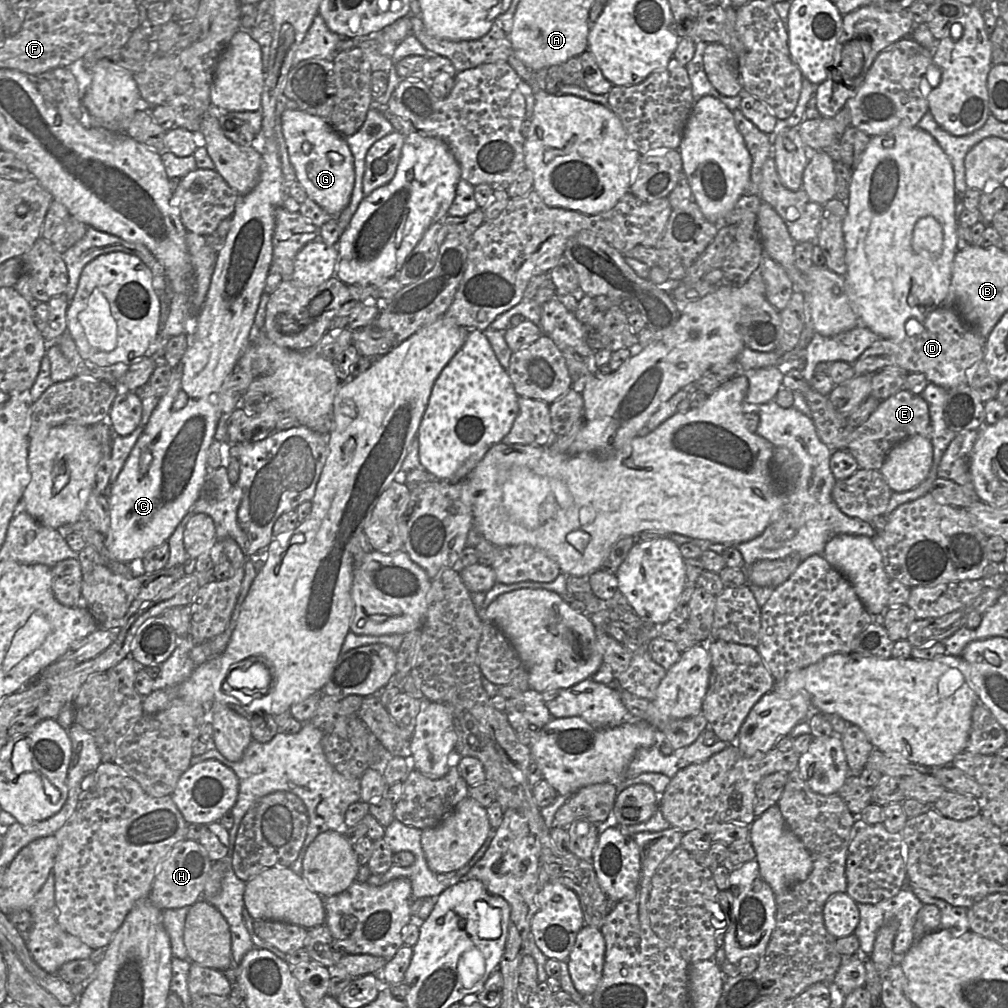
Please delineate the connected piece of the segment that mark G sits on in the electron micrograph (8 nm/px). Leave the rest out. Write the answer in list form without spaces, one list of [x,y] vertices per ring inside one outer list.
[[[284,110],[281,124],[296,180],[309,199],[336,217],[348,206],[355,182],[354,158],[345,137],[336,132],[327,119],[302,111]]]

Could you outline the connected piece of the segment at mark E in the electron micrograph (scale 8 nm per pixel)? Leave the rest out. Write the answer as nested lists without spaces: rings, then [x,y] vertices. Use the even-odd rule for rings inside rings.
[[[901,389],[881,401],[869,418],[853,430],[847,451],[857,460],[860,469],[880,470],[888,452],[896,444],[914,435],[932,439],[929,407],[921,395]]]

